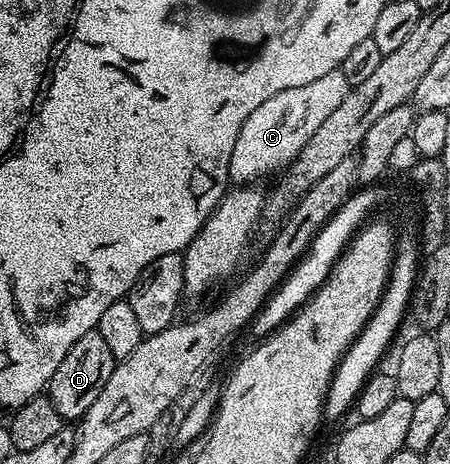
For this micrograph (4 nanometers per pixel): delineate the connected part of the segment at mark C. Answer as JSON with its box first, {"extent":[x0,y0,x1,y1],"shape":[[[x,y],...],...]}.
{"extent":[228,69,349,184],"shape":[[[338,69],[318,76],[318,80],[310,80],[310,84],[302,84],[302,88],[286,88],[286,92],[270,96],[270,100],[250,112],[246,124],[242,124],[242,132],[238,132],[238,140],[234,140],[234,152],[230,152],[228,165],[229,179],[236,184],[256,184],[259,178],[275,175],[287,167],[306,140],[326,121],[326,116],[346,100],[349,89],[346,76]]]}

